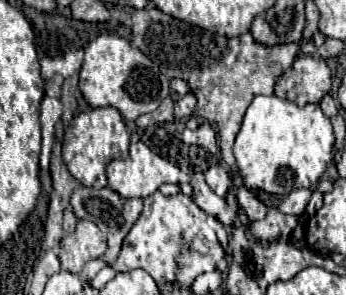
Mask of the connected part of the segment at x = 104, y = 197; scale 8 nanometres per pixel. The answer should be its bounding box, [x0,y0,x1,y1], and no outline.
[71,186,143,264]

